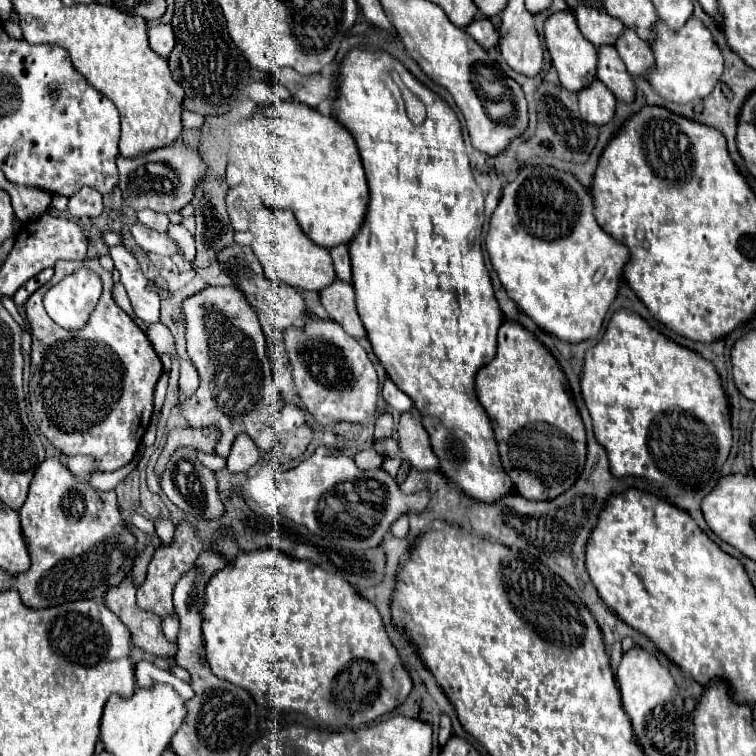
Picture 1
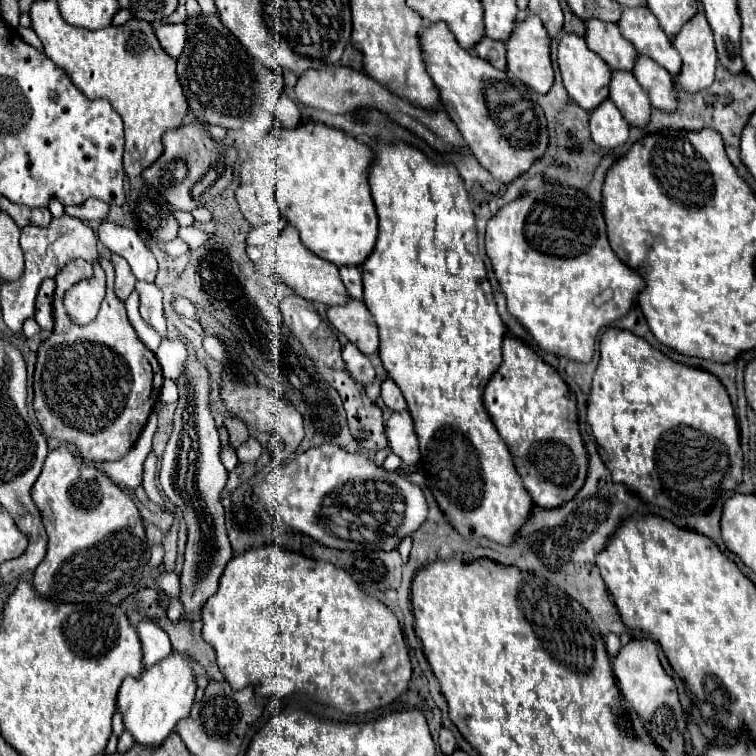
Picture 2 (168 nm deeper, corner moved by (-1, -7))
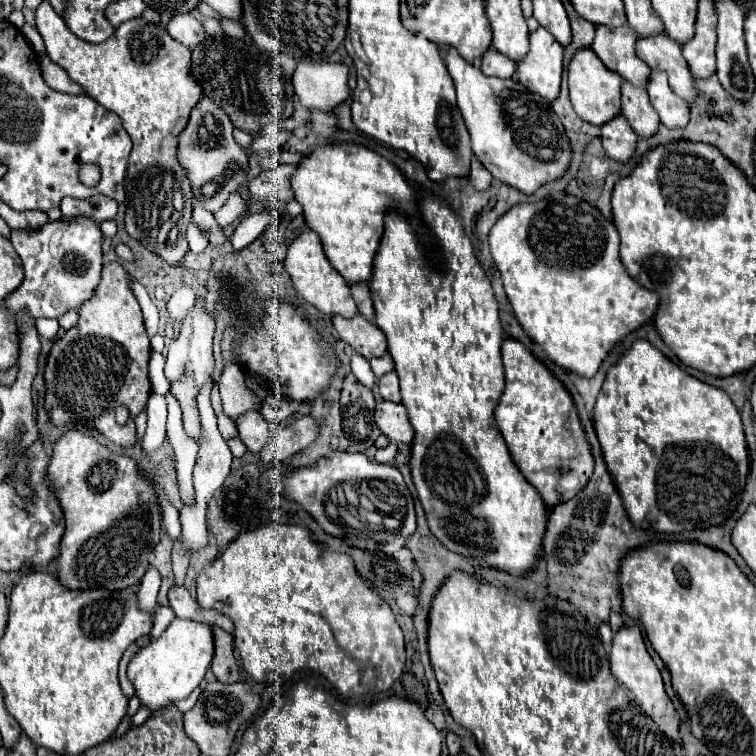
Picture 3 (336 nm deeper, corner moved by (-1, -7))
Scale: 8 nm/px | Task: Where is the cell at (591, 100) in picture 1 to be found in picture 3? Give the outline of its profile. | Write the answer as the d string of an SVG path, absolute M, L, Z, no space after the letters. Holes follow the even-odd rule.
M616 116L602 126L602 146L606 154L616 162L628 162L636 150L636 132L632 132L624 116Z

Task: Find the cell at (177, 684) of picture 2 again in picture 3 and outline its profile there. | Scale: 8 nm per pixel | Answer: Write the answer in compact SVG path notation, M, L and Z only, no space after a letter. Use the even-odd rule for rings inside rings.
M174 618L170 626L162 632L160 638L152 640L148 646L140 648L134 658L128 664L128 678L134 684L136 694L140 696L142 706L148 706L152 712L172 704L176 698L186 698L204 678L206 670L210 668L214 656L214 640L212 640L212 628L204 622L194 622L194 620L184 620L184 618Z

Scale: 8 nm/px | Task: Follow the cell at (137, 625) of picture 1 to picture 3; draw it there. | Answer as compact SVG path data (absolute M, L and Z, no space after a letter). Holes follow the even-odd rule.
M214 626L214 642L216 642L216 652L212 658L212 672L220 682L238 682L244 680L244 672L236 660L234 652L234 638L232 634L224 632L222 628Z

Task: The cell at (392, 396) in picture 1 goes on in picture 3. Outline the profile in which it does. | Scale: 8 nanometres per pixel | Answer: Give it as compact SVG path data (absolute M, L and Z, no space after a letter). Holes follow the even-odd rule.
M388 372L378 380L380 396L390 402L400 402L400 388L398 388L398 376L396 372Z

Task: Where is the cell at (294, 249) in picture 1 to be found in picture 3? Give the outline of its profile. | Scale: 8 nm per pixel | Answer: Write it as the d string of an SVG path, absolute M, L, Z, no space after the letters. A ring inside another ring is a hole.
M304 230L288 248L288 256L286 256L286 270L290 272L292 284L298 290L298 294L310 302L318 312L328 314L328 316L344 316L344 318L352 318L358 314L356 302L350 294L350 286L348 282L332 268L332 264L328 262L324 250L322 250L322 242L318 238L316 232L312 230Z

